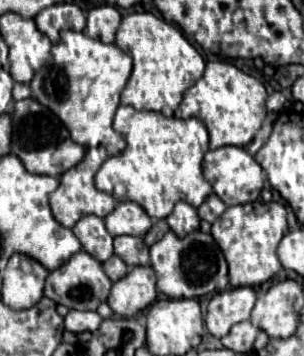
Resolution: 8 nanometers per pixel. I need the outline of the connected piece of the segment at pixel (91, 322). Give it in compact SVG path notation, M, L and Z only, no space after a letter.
M69 311L65 317L65 329L79 335L83 331L97 331L101 321L103 319L95 311Z

